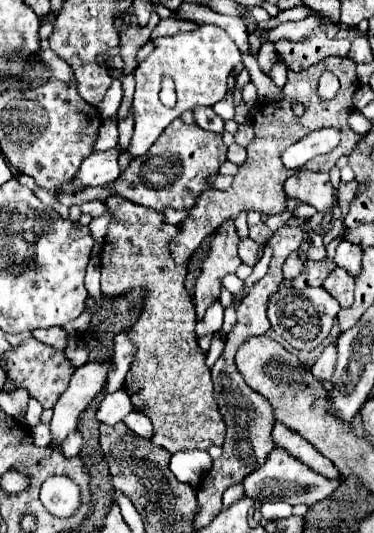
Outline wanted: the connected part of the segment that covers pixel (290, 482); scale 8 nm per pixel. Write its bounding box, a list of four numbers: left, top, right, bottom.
[242,448,340,504]

